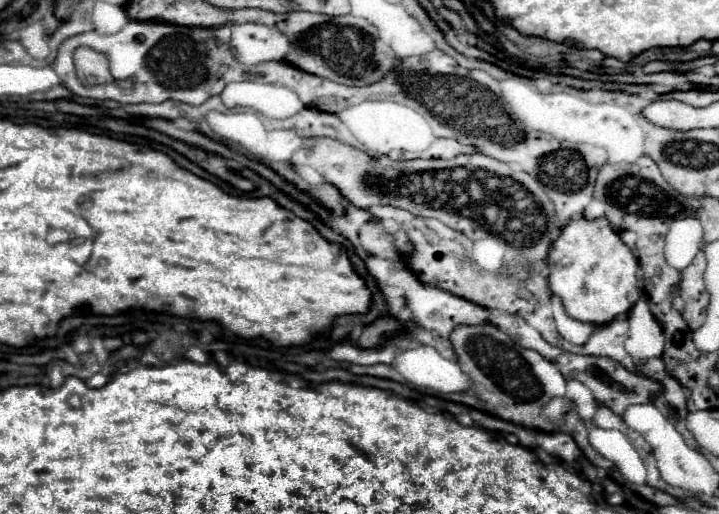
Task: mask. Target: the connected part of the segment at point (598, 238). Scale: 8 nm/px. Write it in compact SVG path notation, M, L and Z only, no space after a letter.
M573 219L553 243L549 269L551 291L563 301L567 315L583 323L607 325L629 313L641 297L635 255L621 241L619 233L609 227L607 219Z

